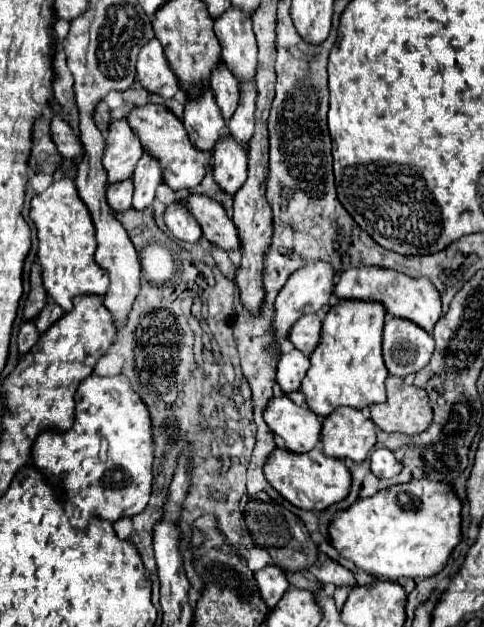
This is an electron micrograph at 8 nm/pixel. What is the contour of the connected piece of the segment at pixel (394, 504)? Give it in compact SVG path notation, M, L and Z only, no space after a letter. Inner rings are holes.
M411 480L341 510L329 534L343 558L377 578L429 578L443 570L453 548L461 542L461 510L461 500L457 494L445 494L443 482Z

